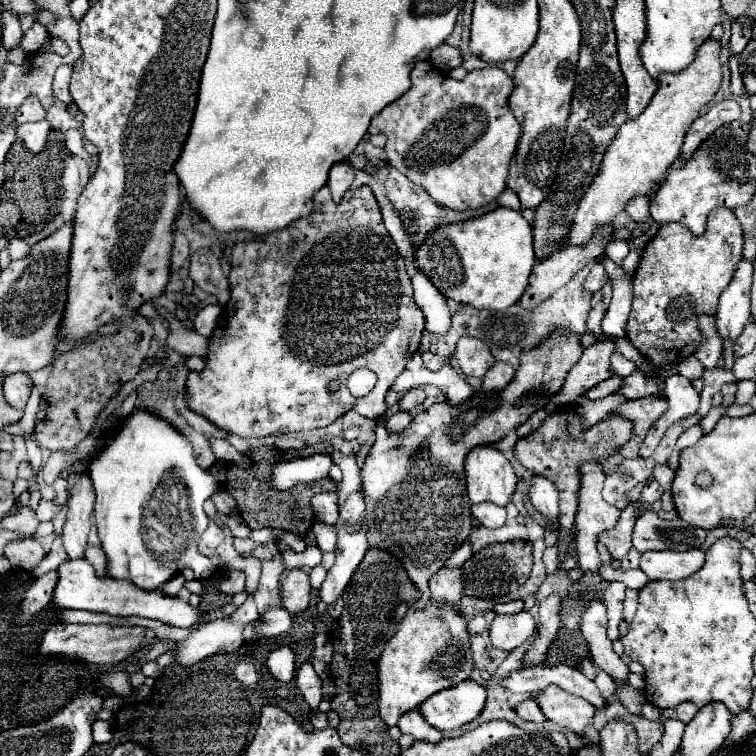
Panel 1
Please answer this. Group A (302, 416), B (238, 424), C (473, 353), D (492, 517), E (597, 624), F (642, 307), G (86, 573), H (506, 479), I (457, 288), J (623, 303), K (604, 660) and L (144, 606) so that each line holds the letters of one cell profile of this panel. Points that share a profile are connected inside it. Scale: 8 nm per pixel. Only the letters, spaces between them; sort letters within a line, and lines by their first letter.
A B
C
D
E K
F
G L
H
I
J

